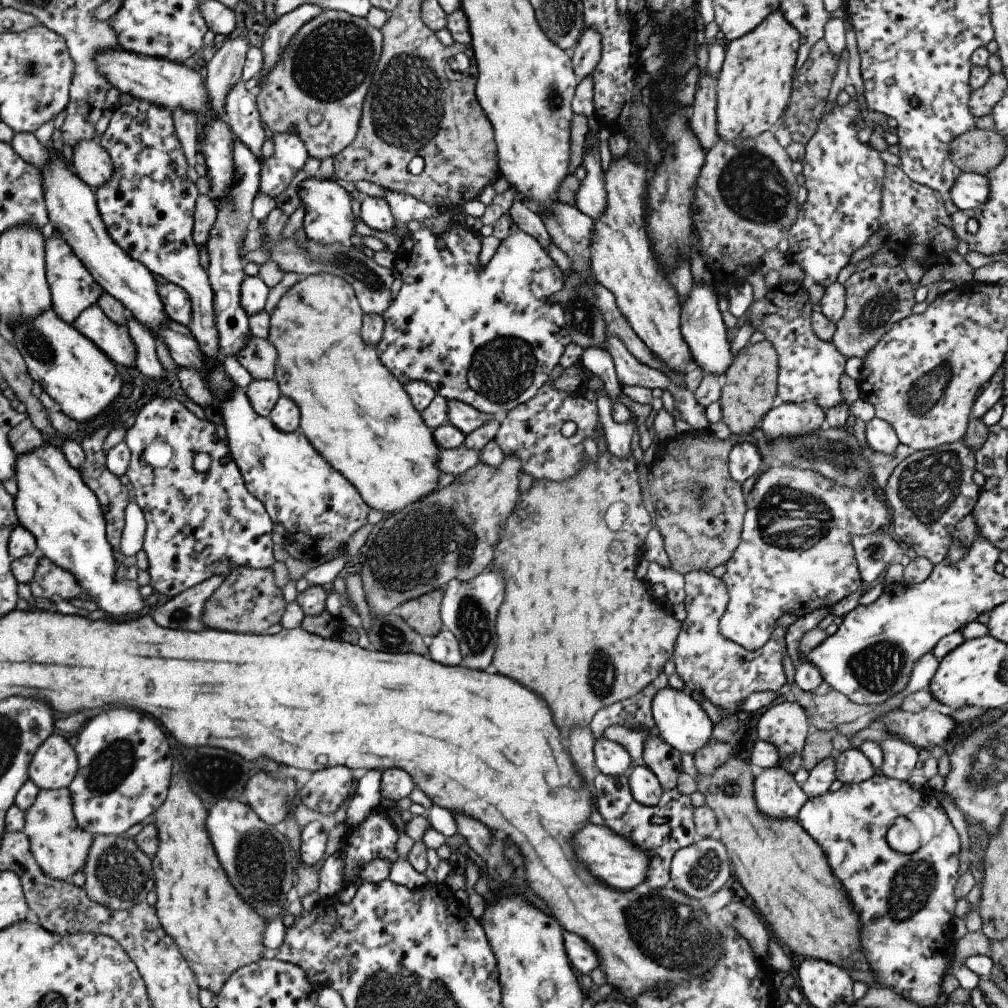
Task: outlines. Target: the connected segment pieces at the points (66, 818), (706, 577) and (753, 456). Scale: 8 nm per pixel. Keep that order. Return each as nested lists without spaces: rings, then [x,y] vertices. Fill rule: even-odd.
[[[68,787],[41,789],[34,804],[25,810],[23,831],[28,837],[30,850],[44,874],[61,881],[69,881],[70,876],[77,870],[82,870],[94,837],[76,822]]]
[[[689,571],[685,578],[684,606],[687,612],[686,618],[681,622],[680,634],[678,634],[672,658],[678,676],[684,680],[686,686],[694,693],[699,693],[706,701],[715,704],[718,708],[728,713],[736,714],[743,710],[744,701],[755,692],[780,690],[786,684],[786,674],[782,667],[782,657],[787,651],[784,635],[786,628],[775,628],[770,640],[766,644],[750,652],[739,644],[726,638],[719,629],[719,620],[725,614],[729,603],[729,592],[722,579],[714,577],[706,571]]]
[[[750,442],[737,443],[729,452],[730,474],[741,485],[760,469],[761,462],[759,450]]]

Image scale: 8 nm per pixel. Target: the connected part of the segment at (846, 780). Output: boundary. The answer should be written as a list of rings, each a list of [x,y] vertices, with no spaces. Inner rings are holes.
[[[859,748],[835,753],[835,759],[837,780],[844,785],[860,784],[875,775],[874,766]]]

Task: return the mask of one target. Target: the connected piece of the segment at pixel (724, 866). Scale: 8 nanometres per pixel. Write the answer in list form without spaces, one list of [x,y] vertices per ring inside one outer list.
[[[712,837],[700,838],[695,843],[676,851],[670,861],[671,879],[675,889],[704,901],[721,888],[729,885],[730,859],[722,841]]]

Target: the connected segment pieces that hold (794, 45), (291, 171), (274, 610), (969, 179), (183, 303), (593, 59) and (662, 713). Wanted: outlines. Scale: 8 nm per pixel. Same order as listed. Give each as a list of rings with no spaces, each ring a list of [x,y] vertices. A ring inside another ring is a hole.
[[[781,10],[768,15],[752,32],[725,43],[725,59],[717,76],[717,133],[726,143],[758,136],[774,130],[780,123],[791,99],[794,64],[798,58],[801,34],[785,18]]]
[[[294,131],[269,135],[275,152],[261,162],[261,179],[259,192],[268,194],[277,200],[286,189],[289,189],[293,176],[308,160],[309,154],[304,142]]]
[[[241,566],[231,570],[222,584],[206,599],[202,609],[202,622],[209,629],[228,632],[266,635],[266,630],[284,618],[287,602],[282,588],[274,583],[272,569]]]
[[[957,172],[954,184],[947,196],[957,206],[958,210],[972,210],[988,200],[989,190],[990,183],[984,175]]]
[[[166,282],[157,284],[158,294],[168,318],[189,326],[191,319],[191,300],[189,294],[177,284]]]
[[[585,27],[580,35],[574,54],[572,66],[580,79],[592,74],[601,57],[601,34],[596,29]]]
[[[668,686],[654,695],[651,709],[655,722],[655,733],[681,754],[683,752],[695,754],[713,737],[715,724],[692,694],[688,695]]]

